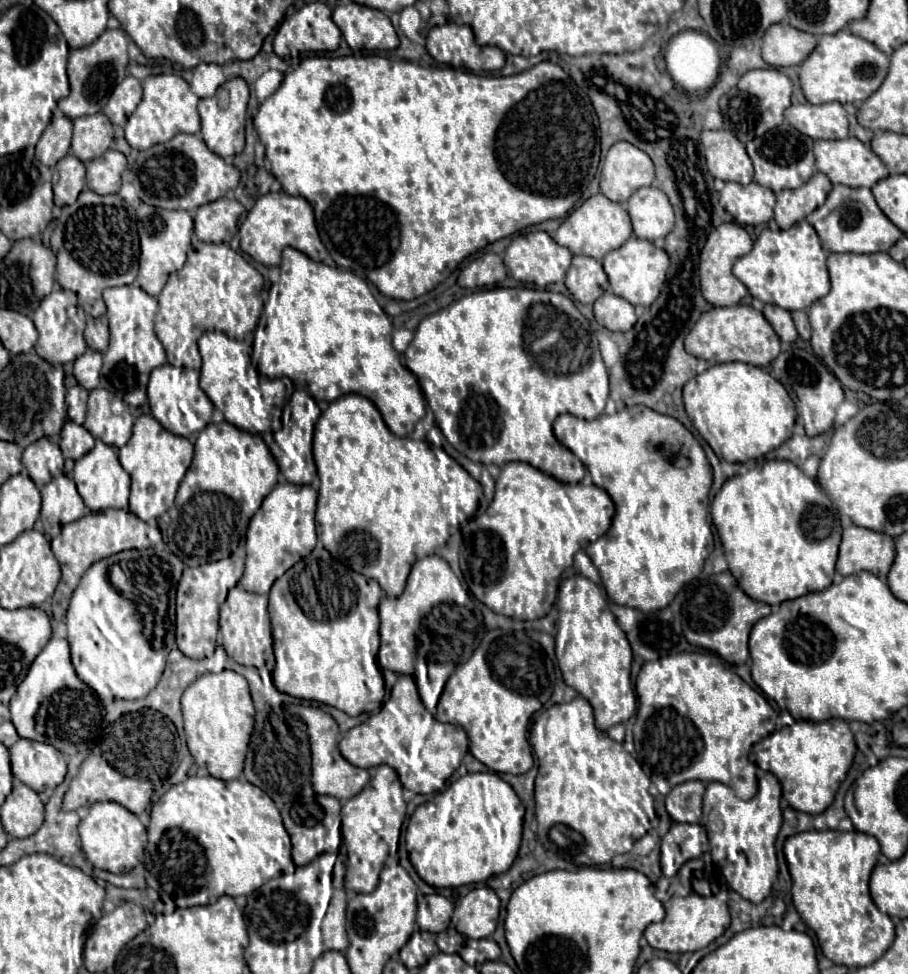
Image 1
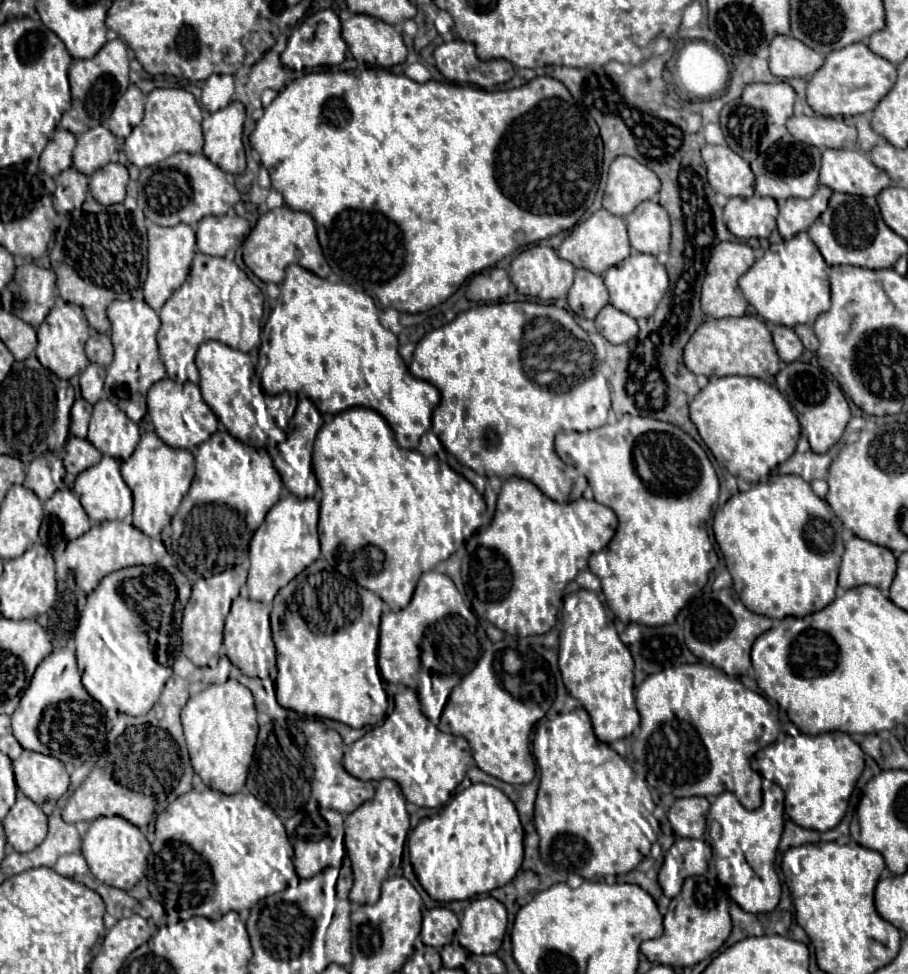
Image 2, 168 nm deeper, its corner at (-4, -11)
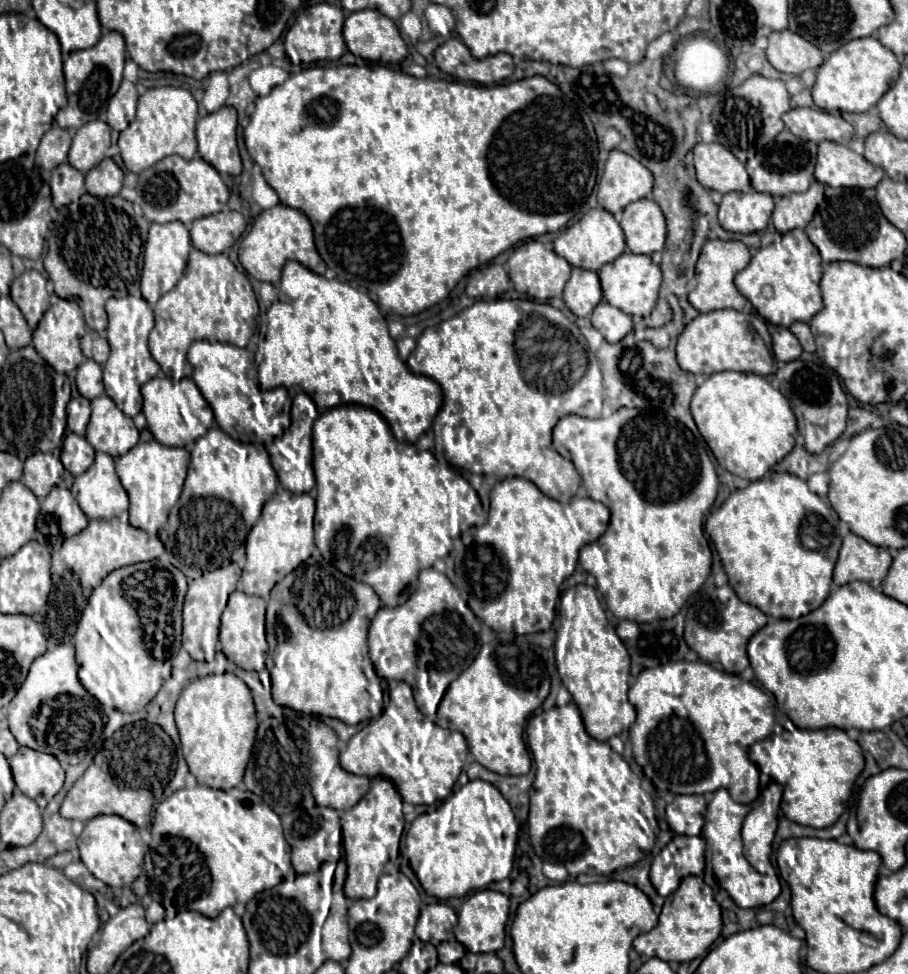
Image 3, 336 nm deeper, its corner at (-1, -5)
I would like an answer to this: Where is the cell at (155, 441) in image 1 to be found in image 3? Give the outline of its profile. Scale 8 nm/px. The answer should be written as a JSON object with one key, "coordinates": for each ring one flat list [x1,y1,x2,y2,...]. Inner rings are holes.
{"coordinates":[[140,432,140,442,124,454,124,458,116,458,116,472,130,496,130,524,156,536,158,530,166,524,170,508,176,504,188,470,190,454,184,448,170,448,160,442,148,432]]}

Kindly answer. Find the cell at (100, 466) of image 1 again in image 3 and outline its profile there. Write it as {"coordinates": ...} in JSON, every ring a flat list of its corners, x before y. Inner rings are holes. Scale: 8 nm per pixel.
{"coordinates":[[98,452,94,464,72,484,74,496,88,518,114,518,128,510,128,494,122,488,114,460]]}

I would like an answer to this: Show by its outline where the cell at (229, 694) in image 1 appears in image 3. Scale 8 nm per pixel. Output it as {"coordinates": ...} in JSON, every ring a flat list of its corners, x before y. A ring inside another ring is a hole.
{"coordinates":[[234,674,204,676,190,682,176,702,176,726,182,752,198,784,230,790,242,784,244,770,251,760,256,736,256,712,248,686]]}

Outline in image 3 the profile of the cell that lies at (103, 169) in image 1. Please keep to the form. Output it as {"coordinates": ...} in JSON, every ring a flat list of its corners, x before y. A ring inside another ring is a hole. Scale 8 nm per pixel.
{"coordinates":[[104,158,104,162,100,162,100,166,92,168,86,174,86,190,98,198,116,196,122,188,122,178,124,178,124,174,122,174,120,166,112,158]]}

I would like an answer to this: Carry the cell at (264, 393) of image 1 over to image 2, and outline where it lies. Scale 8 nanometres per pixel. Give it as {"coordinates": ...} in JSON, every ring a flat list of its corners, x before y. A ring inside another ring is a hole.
{"coordinates":[[203,342,197,350,195,364,199,368,199,388,203,400,233,438,256,448,266,448,269,442,280,444,286,440,289,394,266,396,255,372,253,354,233,350,221,342]]}

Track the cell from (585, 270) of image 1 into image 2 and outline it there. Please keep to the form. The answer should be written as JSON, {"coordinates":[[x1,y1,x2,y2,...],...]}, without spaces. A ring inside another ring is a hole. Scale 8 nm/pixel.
{"coordinates":[[577,270,575,284,569,290,569,306,579,318,595,318,599,310,609,302,603,278,589,272]]}

